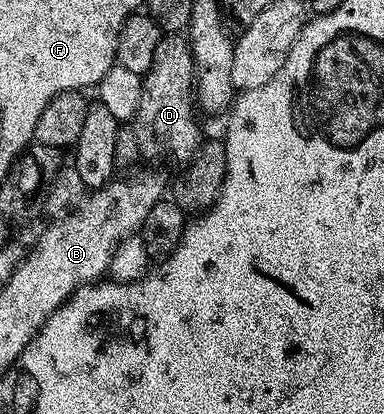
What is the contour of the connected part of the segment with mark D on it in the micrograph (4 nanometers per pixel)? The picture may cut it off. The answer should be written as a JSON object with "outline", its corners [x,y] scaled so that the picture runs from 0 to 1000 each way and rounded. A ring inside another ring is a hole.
{"outline":[[[424,85],[422,99],[406,111],[406,130],[396,138],[396,159],[367,186],[370,215],[365,246],[344,287],[344,316],[359,345],[359,374],[372,389],[424,386],[432,396],[482,401],[516,374],[531,331],[505,319],[516,309],[510,273],[510,242],[500,229],[505,220],[505,143],[495,130],[495,111],[482,85]]]}

